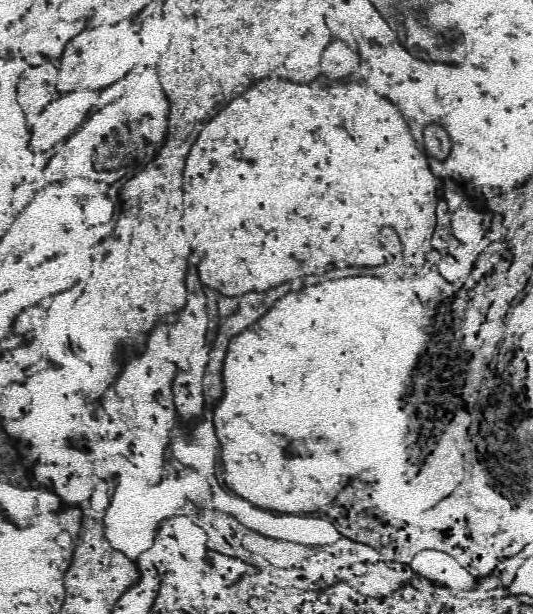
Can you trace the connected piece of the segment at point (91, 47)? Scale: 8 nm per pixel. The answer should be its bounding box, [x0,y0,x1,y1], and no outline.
[57,21,145,93]

